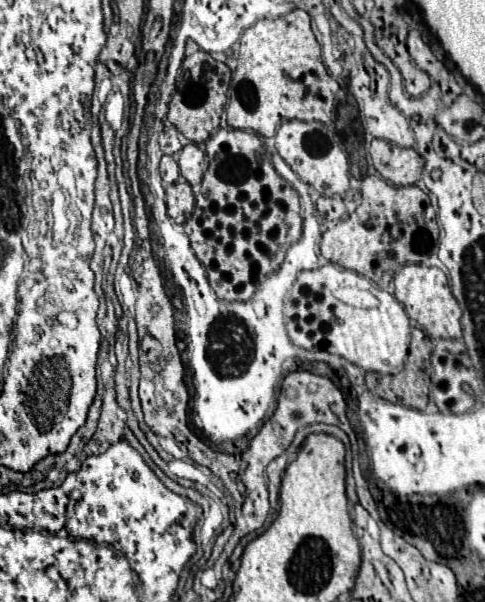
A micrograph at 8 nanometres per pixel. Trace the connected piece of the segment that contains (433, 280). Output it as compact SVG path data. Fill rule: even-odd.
M404 265L396 277L396 299L406 307L410 319L418 323L420 329L424 329L434 339L460 339L462 327L460 317L462 311L458 307L458 301L454 299L450 291L448 277L438 267L426 267L426 265Z

